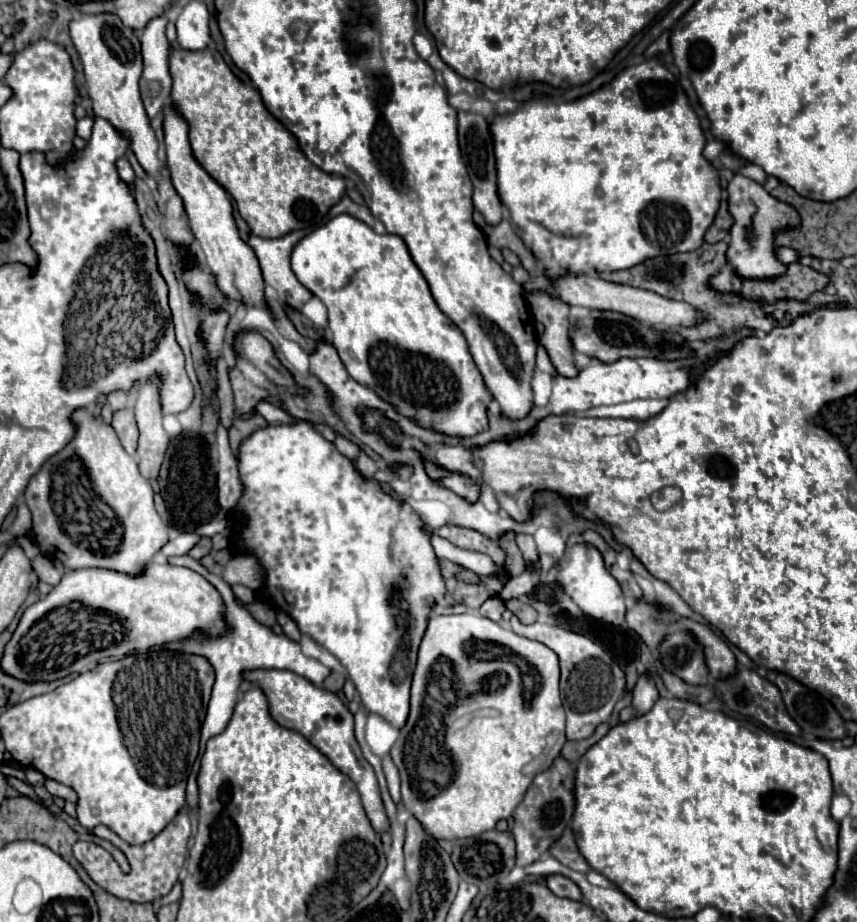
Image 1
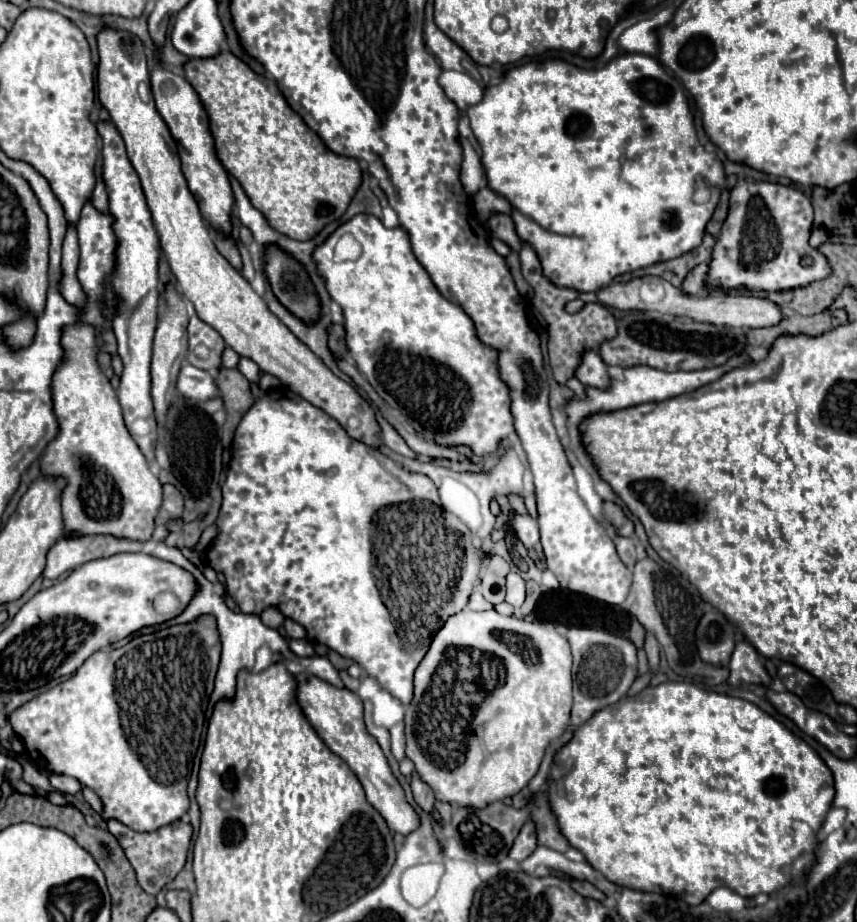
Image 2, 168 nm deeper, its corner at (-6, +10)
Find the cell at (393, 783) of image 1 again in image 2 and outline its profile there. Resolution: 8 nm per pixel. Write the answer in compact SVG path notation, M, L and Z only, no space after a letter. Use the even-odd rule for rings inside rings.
M399 722L397 726L393 726L391 730L391 752L397 760L405 758L405 740L403 740L403 724Z

